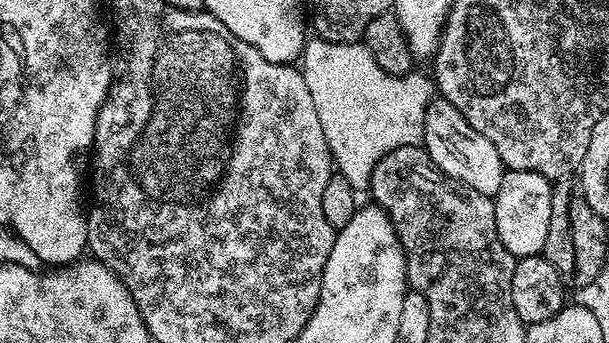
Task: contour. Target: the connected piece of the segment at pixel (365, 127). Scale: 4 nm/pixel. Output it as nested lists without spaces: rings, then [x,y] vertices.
[[[317,37],[305,42],[300,56],[300,70],[311,93],[313,112],[318,115],[319,125],[326,135],[328,149],[332,153],[337,172],[348,180],[355,191],[371,186],[374,167],[389,154],[402,146],[420,145],[424,137],[424,119],[427,107],[437,96],[435,80],[413,71],[402,77],[392,76],[378,66],[363,42],[332,43]]]

